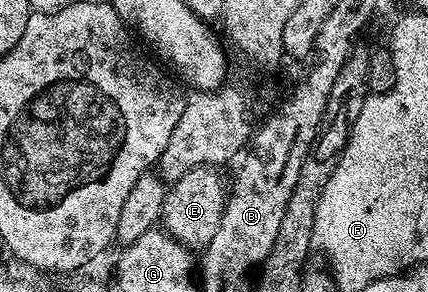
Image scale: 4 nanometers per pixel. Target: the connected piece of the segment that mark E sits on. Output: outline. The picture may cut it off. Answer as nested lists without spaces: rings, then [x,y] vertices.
[[[211,165],[195,167],[174,180],[167,190],[160,218],[162,228],[190,250],[199,251],[207,247],[217,233],[227,198],[227,189],[225,185],[223,187],[218,171]]]

